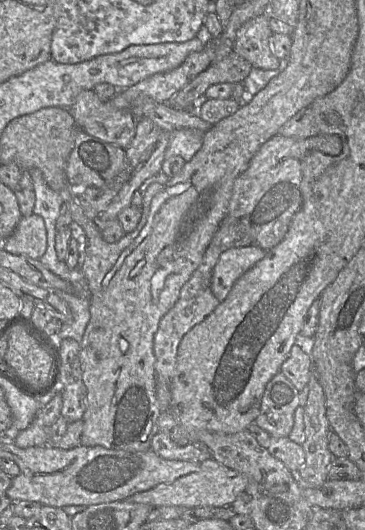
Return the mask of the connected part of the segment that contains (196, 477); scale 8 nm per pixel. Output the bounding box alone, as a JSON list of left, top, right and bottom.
[125,457,248,509]

